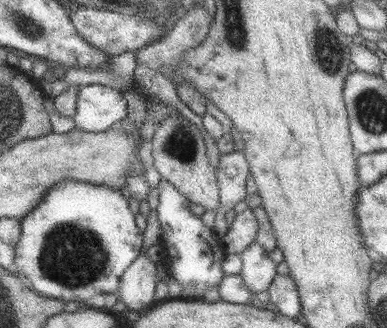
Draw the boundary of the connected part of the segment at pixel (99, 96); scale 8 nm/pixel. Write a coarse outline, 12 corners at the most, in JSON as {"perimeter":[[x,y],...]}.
{"perimeter":[[79,86],[72,117],[97,133],[128,117],[124,92]]}

